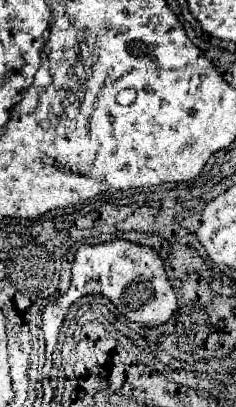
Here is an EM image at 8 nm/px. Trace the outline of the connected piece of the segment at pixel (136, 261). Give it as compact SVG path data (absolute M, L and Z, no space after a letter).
M121 238L103 244L83 244L77 248L73 258L69 290L61 298L49 302L42 313L41 329L46 350L55 346L55 336L65 319L67 308L85 294L105 294L129 322L139 322L143 326L165 324L177 308L175 290L165 274L163 258L157 250Z

